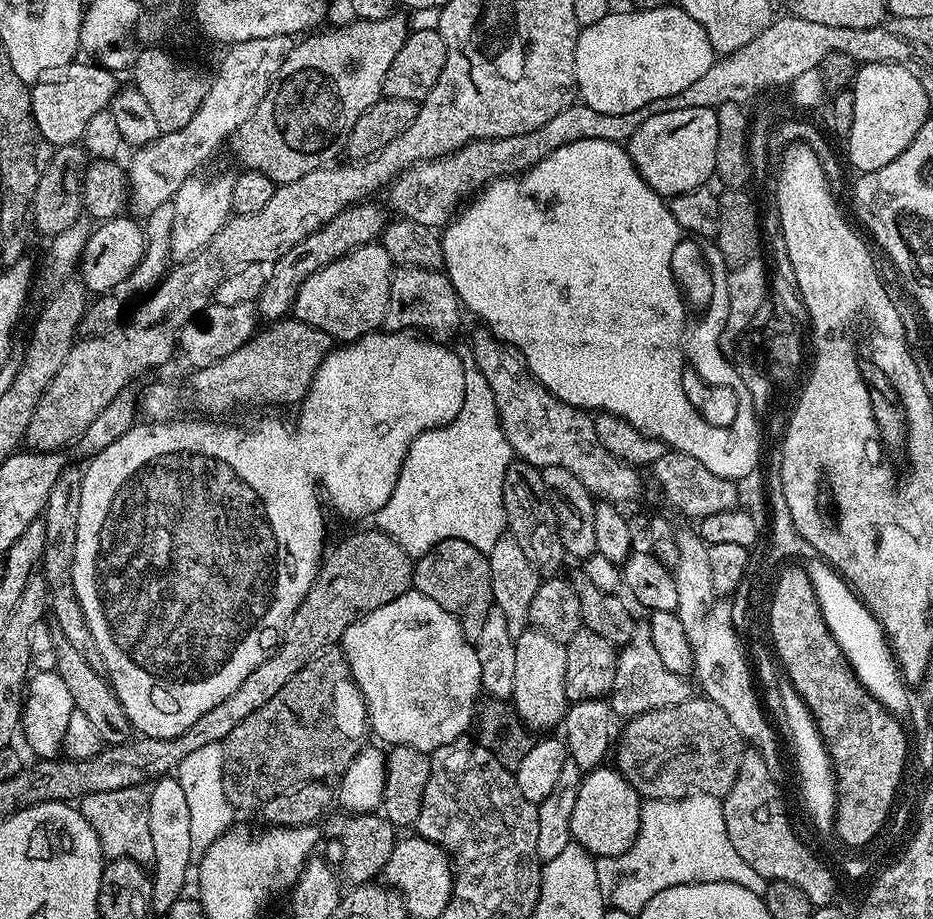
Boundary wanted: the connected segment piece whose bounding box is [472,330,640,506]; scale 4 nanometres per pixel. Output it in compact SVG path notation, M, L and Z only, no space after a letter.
M480 331L484 332L478 333L472 340L472 356L476 359L473 360L474 366L482 370L482 378L486 378L486 382L490 382L490 390L494 390L494 402L498 406L500 425L510 442L513 453L535 468L563 466L564 469L570 470L570 474L574 474L574 478L582 482L582 486L588 488L597 501L611 502L620 506L623 505L623 500L634 499L640 492L640 476L636 473L639 471L625 464L625 461L615 459L604 447L600 441L600 435L596 432L595 419L585 409L563 404L553 392L545 390L536 377L528 371L528 363L524 357L511 344L497 340L491 331Z

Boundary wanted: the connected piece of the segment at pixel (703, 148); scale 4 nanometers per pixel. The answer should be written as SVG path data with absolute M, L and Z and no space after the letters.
M679 108L666 110L662 114L654 114L634 130L634 134L626 141L628 157L638 174L651 186L658 195L671 198L678 194L686 194L686 190L703 188L716 171L716 155L718 154L718 118L714 108Z

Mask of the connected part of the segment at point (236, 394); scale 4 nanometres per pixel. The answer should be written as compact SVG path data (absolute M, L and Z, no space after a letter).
M285 318L275 326L257 331L256 335L238 346L234 354L226 354L222 362L214 362L214 366L197 368L188 380L188 400L196 408L204 412L228 412L239 404L292 404L299 405L304 395L310 390L314 382L314 374L318 366L327 358L332 351L334 341L326 330L318 330L318 326L310 326L306 322L295 318Z

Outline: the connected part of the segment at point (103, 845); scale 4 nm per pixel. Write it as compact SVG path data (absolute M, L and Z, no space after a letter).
M143 787L106 790L98 794L83 796L78 801L78 807L82 818L86 818L94 834L98 834L100 849L108 860L117 860L125 856L139 864L151 865L154 858L154 845L150 839L148 792Z

